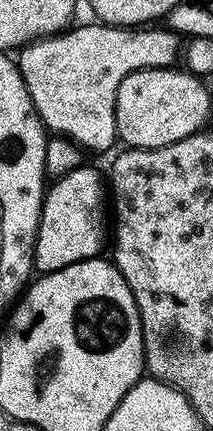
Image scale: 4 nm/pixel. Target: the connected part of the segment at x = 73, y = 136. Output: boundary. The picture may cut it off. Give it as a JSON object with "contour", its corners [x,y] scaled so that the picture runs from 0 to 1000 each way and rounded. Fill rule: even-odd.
{"contour":[[[432,53],[122,102],[89,121],[89,165],[235,309],[310,316],[385,348],[493,353],[559,325],[549,285],[521,274],[521,227],[545,223],[577,181],[676,158],[817,155],[854,128],[859,93],[775,60]]]}

